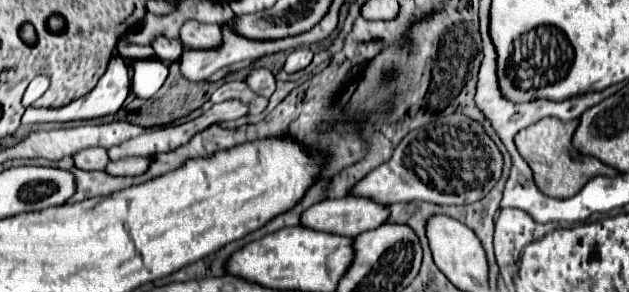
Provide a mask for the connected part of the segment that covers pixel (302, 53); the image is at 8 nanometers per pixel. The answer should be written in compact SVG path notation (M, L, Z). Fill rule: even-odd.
M296 48L288 56L288 60L284 64L284 70L286 72L298 72L298 70L304 70L310 62L312 62L312 50L310 48Z

